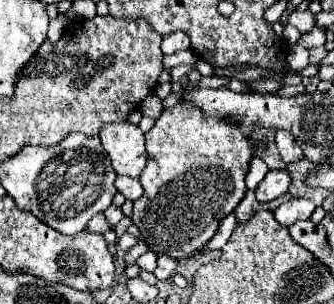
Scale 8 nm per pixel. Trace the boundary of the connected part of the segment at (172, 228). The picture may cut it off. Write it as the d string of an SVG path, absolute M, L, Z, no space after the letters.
M185 98L163 110L155 126L145 134L145 140L149 160L139 176L143 196L133 204L133 222L155 254L167 254L175 260L183 260L199 252L213 238L219 222L241 202L247 190L245 174L251 158L255 156L253 144L247 134L241 134L241 130L229 122L229 118L209 118L201 108L193 106Z

